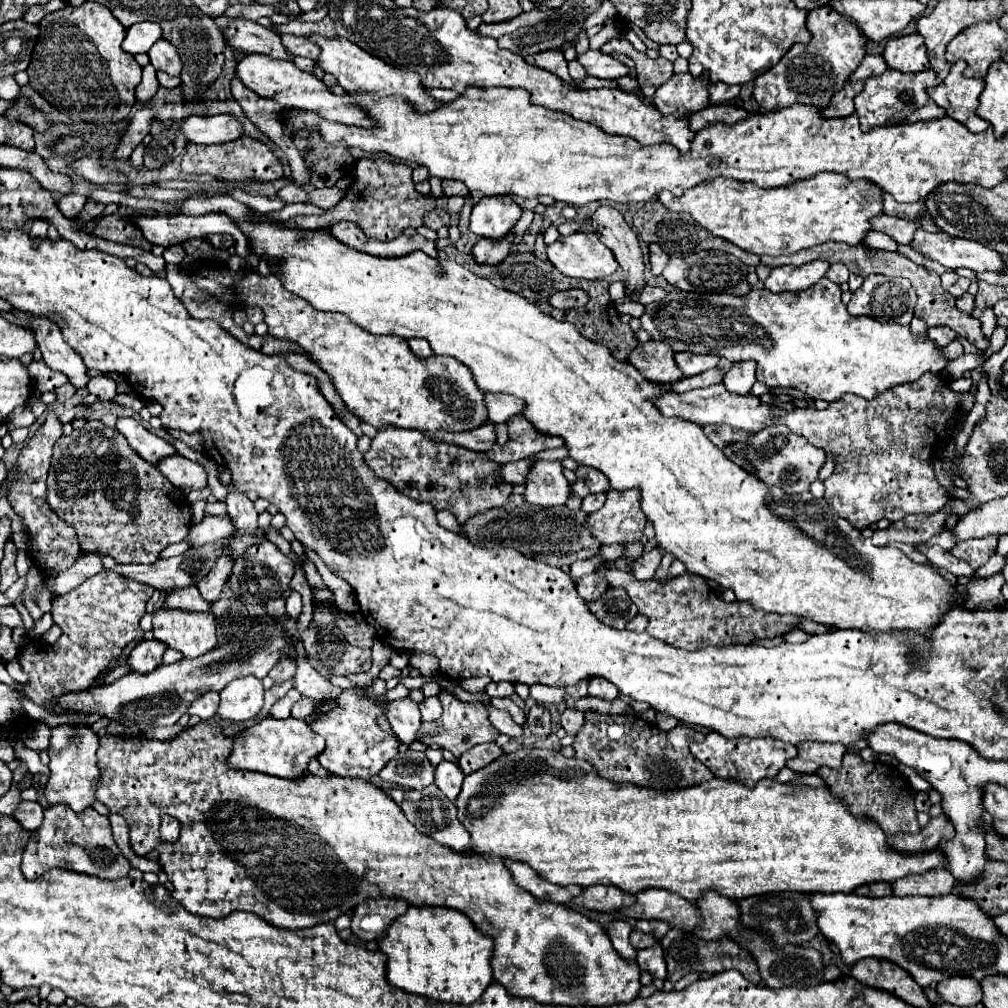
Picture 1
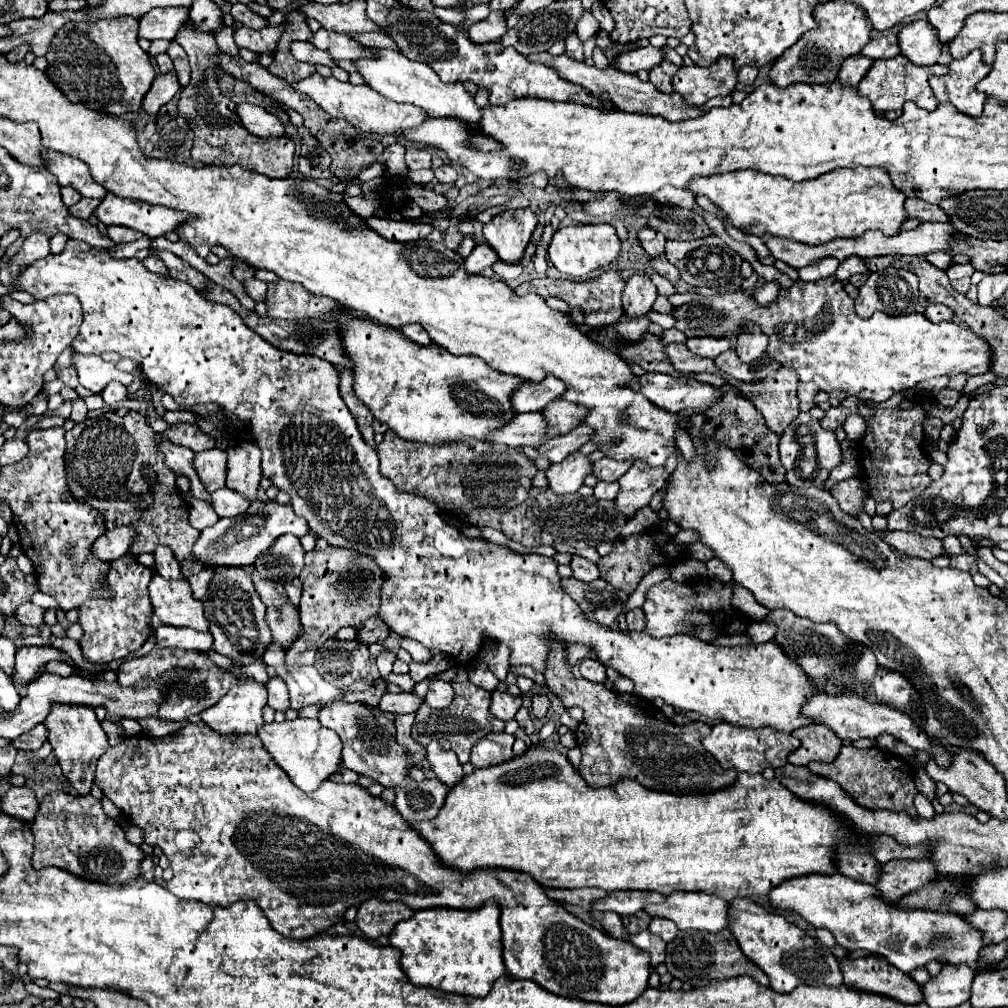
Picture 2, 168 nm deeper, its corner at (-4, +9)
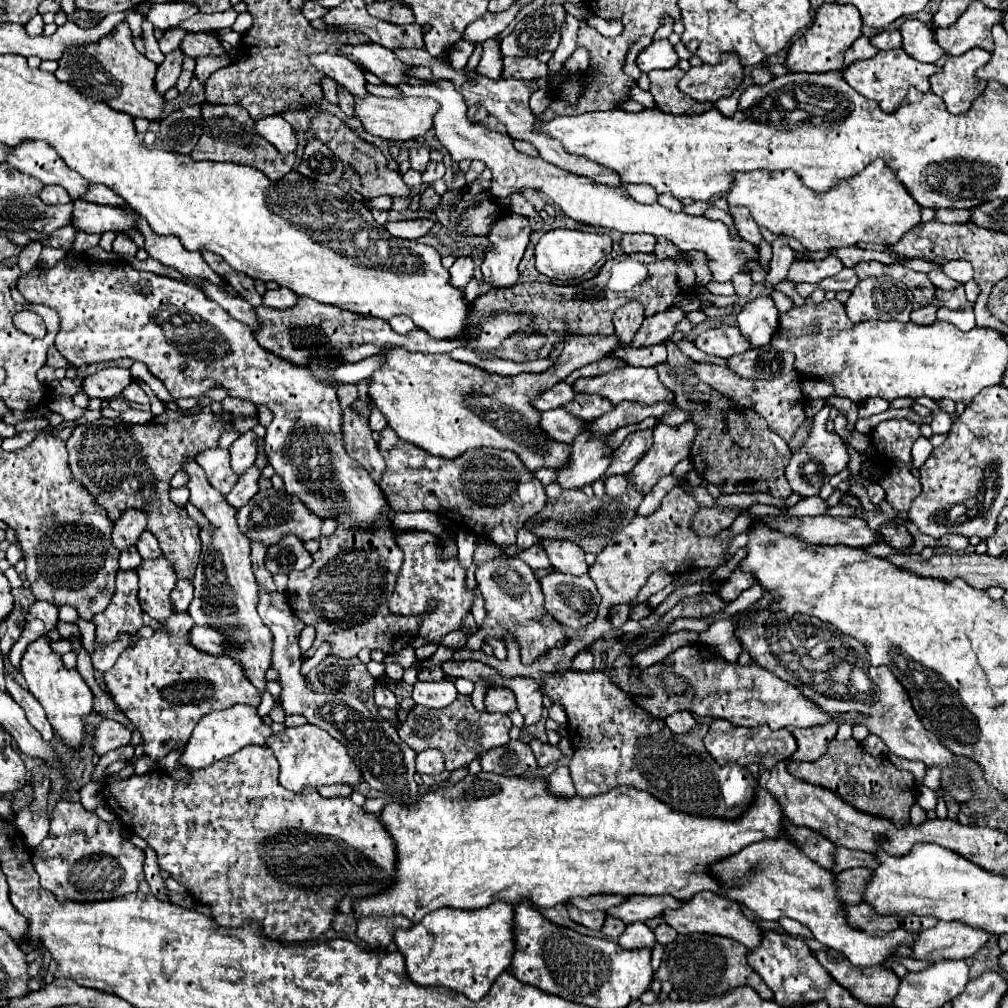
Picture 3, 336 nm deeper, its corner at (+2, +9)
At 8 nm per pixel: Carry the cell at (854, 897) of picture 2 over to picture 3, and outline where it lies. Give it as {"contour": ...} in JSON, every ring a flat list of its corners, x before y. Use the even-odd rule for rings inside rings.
{"contour":[[783,838,749,844,741,852,721,860,715,868,715,876,721,880,723,888,727,888,727,898,743,902,761,920,779,920,783,916,793,918,807,926,823,946,845,954,855,966,883,964,897,946,911,946,917,938,915,932,905,928,885,932,883,936,871,936,865,930,853,928,845,914,845,902,837,892,839,884,835,874,807,860,801,850]]}

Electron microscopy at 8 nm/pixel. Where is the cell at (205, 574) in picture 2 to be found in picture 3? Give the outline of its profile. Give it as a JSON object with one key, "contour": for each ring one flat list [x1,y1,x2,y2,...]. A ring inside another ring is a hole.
{"contour":[[179,580,175,590,171,592,171,600,175,604,175,612,187,612,193,600,193,584,191,580]]}

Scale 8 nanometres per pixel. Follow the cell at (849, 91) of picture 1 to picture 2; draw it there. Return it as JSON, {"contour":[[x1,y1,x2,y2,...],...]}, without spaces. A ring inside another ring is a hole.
{"contour":[[861,54,849,56,849,60,845,60,845,64,843,64,841,72,839,72,839,80,843,84,857,86,863,80,865,72,871,68,871,64,873,64,873,60,869,60,867,56,861,56]]}

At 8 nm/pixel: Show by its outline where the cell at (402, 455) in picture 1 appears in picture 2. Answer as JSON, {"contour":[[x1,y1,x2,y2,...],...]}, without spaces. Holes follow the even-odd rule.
{"contour":[[387,430,385,440,377,446,377,454,381,460,381,474,393,482,393,486,401,492,415,492,417,496,425,496,429,502,435,502,441,512,451,512,467,524,475,524,479,528,489,526,501,530,501,514,525,502,529,490,533,488,531,480,537,472,535,464,513,446,505,444,489,444,481,440,467,442,447,442,447,444,423,444,399,438,395,432]]}

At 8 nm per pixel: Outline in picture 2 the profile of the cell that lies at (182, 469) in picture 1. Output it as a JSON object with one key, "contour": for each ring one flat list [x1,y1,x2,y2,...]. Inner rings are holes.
{"contour":[[213,448,195,454,195,470,205,484,205,488,213,494,215,490,225,486,227,480,227,452]]}

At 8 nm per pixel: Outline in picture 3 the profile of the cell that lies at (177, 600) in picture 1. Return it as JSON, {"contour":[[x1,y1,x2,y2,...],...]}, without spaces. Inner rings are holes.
{"contour":[[143,532,139,536,139,542,137,542,137,550,141,554,143,560,153,560,153,558,159,558,163,556,161,548,159,548,159,542,155,540,155,536,151,532]]}

